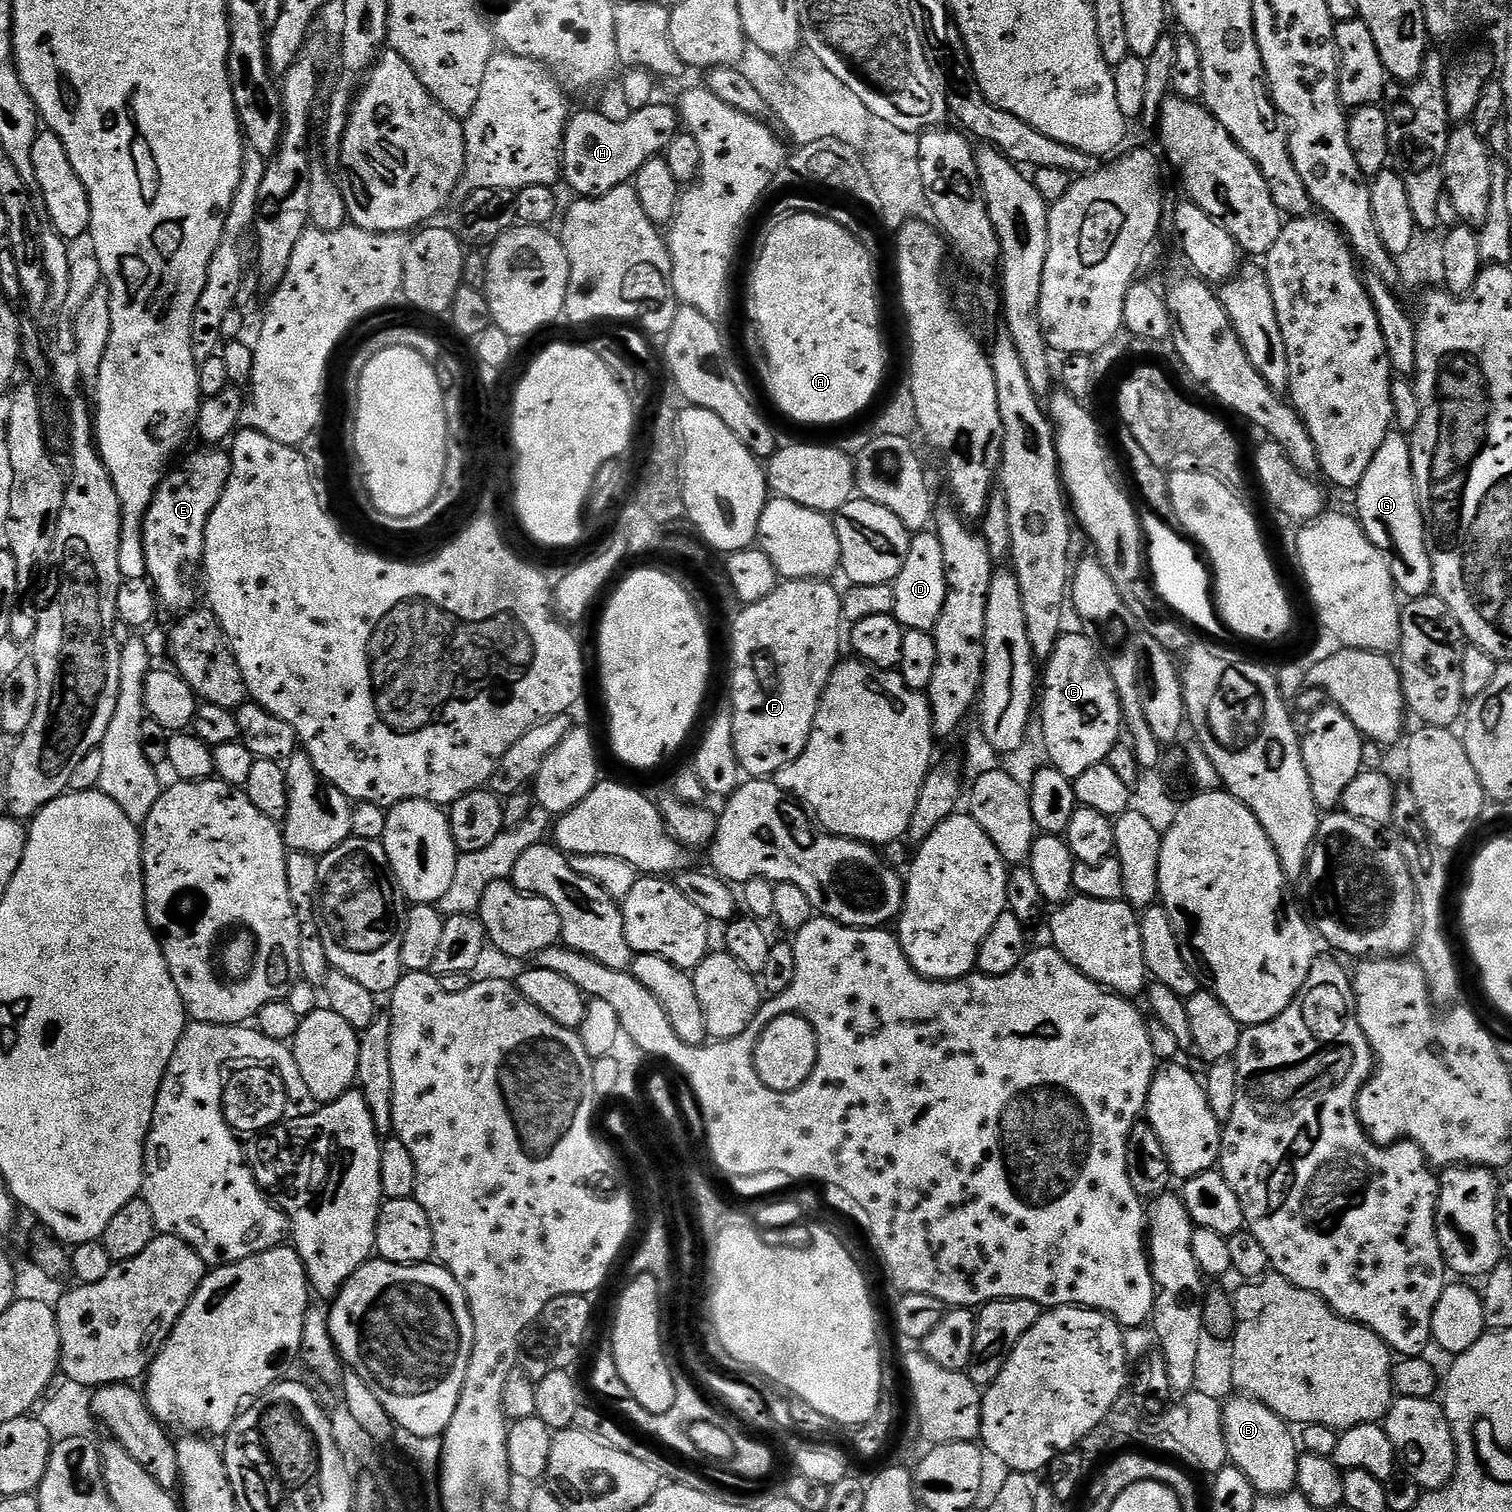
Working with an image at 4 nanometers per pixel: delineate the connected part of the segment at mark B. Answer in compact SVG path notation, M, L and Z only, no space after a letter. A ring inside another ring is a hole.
M1243 1394L1235 1397L1222 1408L1224 1438L1228 1447L1231 1467L1242 1470L1261 1497L1282 1496L1296 1486L1296 1461L1298 1444L1288 1431L1289 1425L1264 1404L1257 1403Z

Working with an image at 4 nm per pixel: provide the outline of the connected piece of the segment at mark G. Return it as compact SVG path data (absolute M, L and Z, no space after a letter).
M1389 431L1370 466L1366 466L1366 474L1362 474L1362 482L1354 495L1354 515L1368 541L1386 558L1397 593L1404 598L1429 595L1433 591L1432 567L1424 545L1424 523L1412 481L1412 445L1407 435Z

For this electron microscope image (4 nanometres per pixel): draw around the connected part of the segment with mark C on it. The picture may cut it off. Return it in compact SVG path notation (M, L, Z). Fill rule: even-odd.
M1079 630L1061 635L1043 668L1044 689L1038 692L1038 716L1040 712L1044 752L1048 755L1047 763L1073 781L1078 774L1090 770L1090 766L1105 763L1121 739L1120 699L1114 678L1100 660L1100 653Z

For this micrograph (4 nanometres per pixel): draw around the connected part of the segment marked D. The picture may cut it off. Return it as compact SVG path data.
M935 531L917 532L909 539L908 553L902 562L902 570L892 584L894 602L891 614L905 630L931 632L936 627L936 620L942 614L946 602L946 574L942 562L942 542Z

